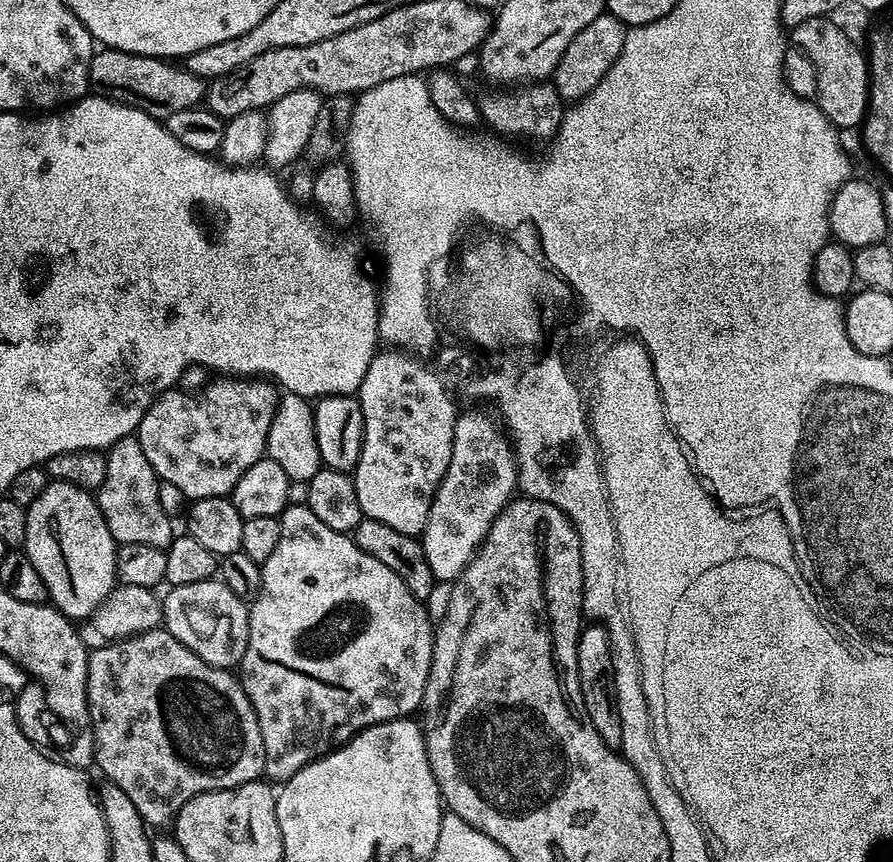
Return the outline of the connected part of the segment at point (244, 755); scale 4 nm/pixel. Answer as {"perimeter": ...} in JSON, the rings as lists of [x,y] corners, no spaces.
{"perimeter":[[[163,627],[107,644],[101,648],[93,648],[88,653],[88,713],[92,719],[92,738],[96,741],[95,767],[104,771],[104,780],[116,784],[130,797],[130,802],[138,806],[138,814],[142,814],[145,824],[152,830],[168,830],[176,823],[178,810],[203,792],[213,792],[223,788],[242,786],[251,780],[259,780],[264,776],[264,743],[262,730],[258,726],[258,718],[254,714],[254,706],[248,695],[244,693],[239,679],[229,669],[210,666],[194,654],[178,638],[174,638]]]}

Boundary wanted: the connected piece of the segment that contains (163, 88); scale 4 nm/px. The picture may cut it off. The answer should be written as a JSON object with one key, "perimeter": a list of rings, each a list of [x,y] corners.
{"perimeter":[[[101,47],[93,51],[88,83],[99,95],[157,118],[167,118],[170,114],[178,114],[178,110],[195,108],[206,96],[203,78],[190,74],[190,70],[179,63],[159,56],[130,54],[117,48]]]}

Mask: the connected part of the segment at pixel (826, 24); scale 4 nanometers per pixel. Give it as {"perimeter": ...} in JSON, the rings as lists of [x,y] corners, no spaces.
{"perimeter":[[[827,16],[810,18],[802,26],[791,29],[790,36],[808,55],[810,63],[816,67],[815,99],[820,108],[830,118],[837,129],[859,129],[868,114],[868,97],[870,95],[870,61],[863,47],[859,48],[838,25],[835,19]]]}

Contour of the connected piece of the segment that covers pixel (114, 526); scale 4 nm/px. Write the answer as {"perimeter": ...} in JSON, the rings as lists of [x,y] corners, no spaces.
{"perimeter":[[[127,436],[106,452],[106,478],[98,489],[98,503],[117,545],[145,544],[167,549],[174,539],[172,520],[160,501],[162,481],[146,458],[139,439]]]}

